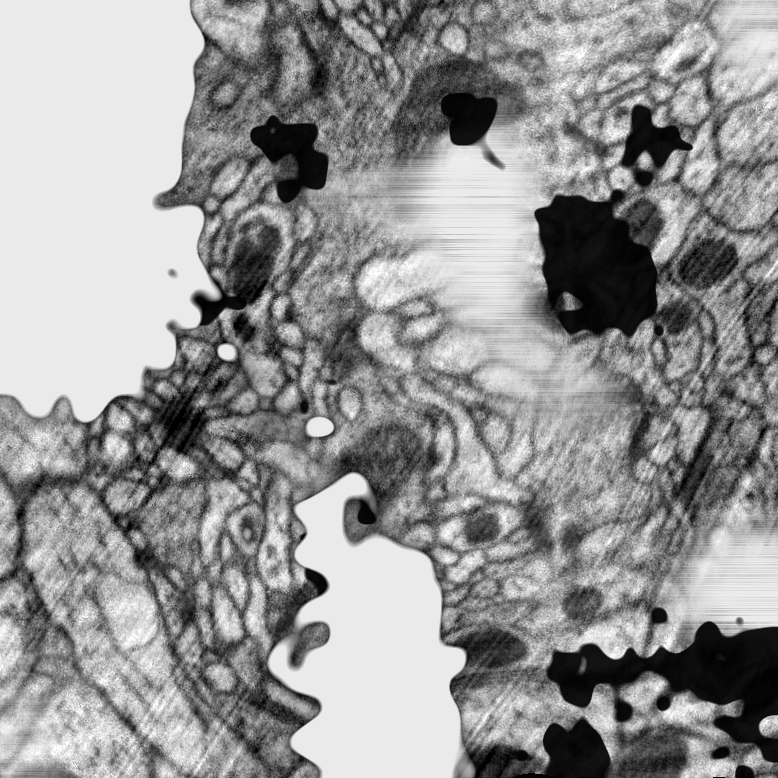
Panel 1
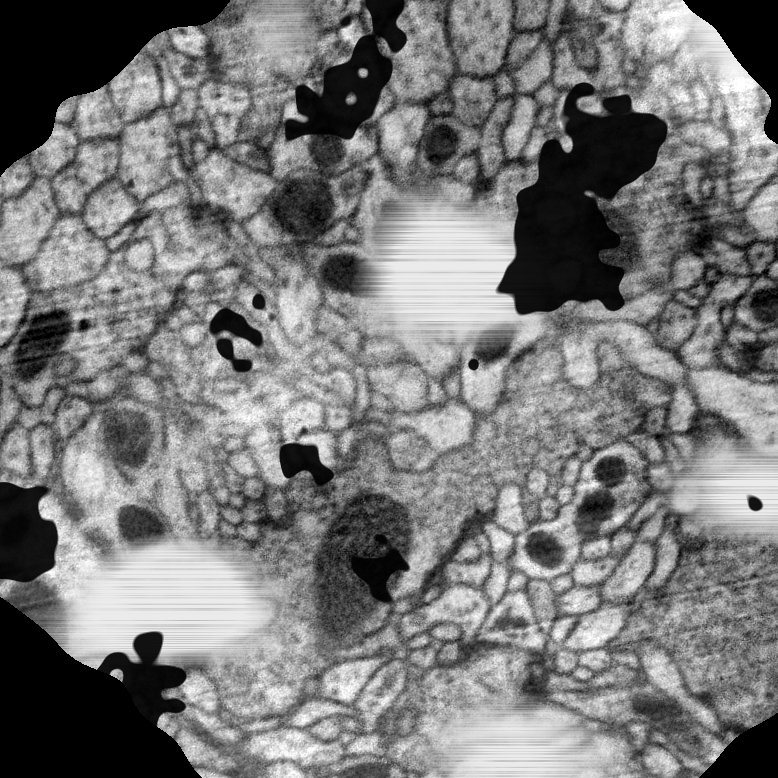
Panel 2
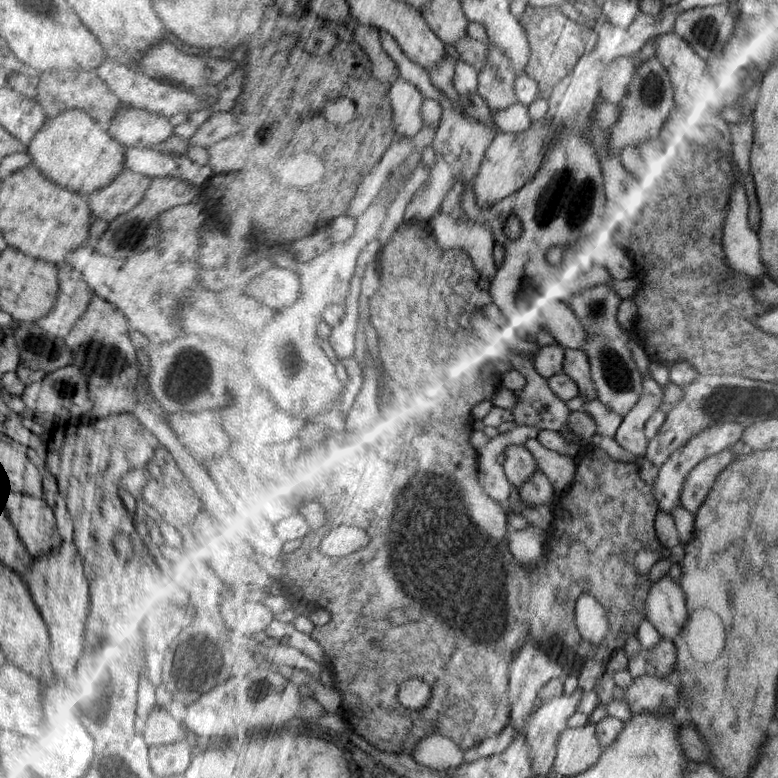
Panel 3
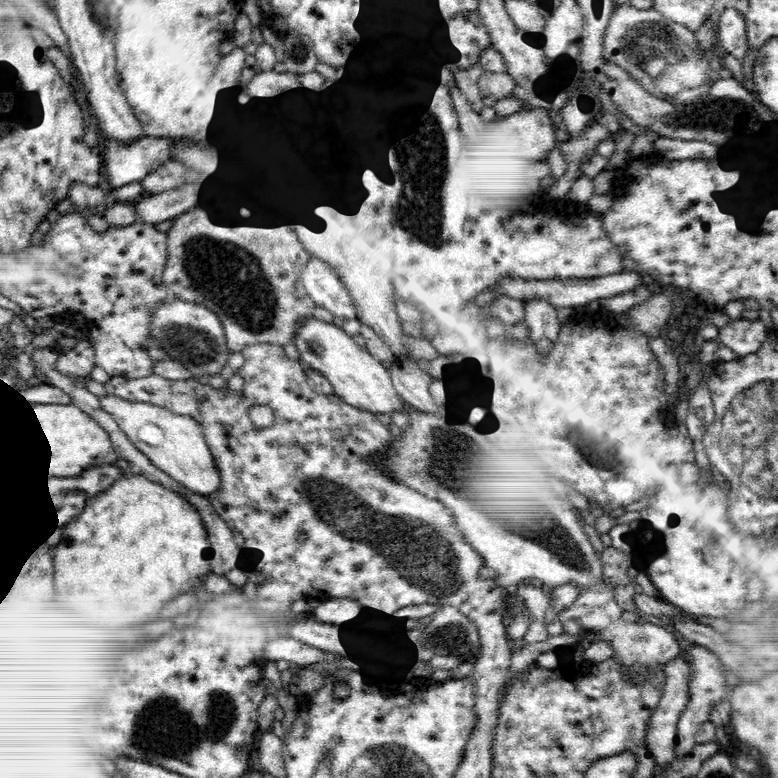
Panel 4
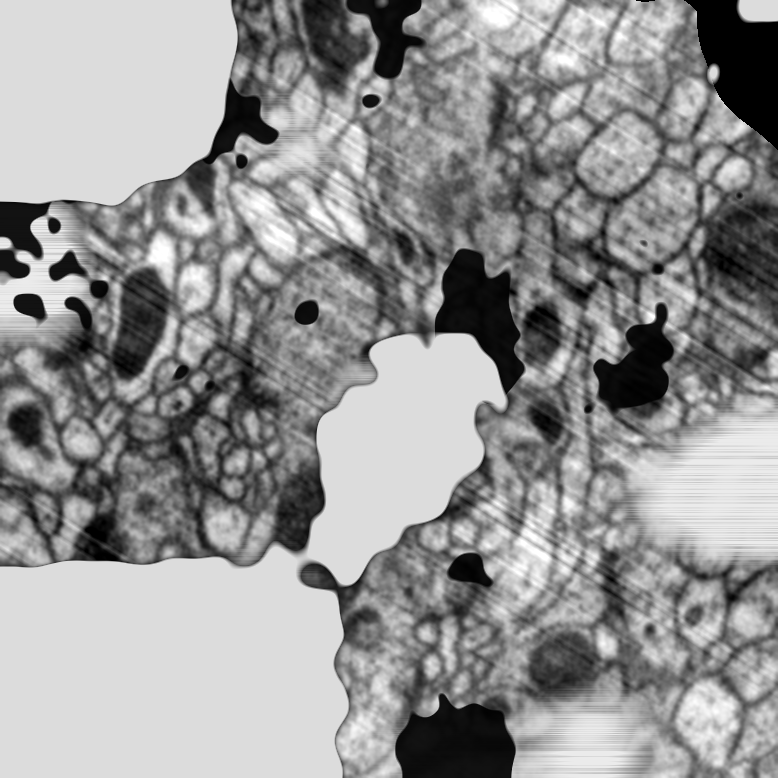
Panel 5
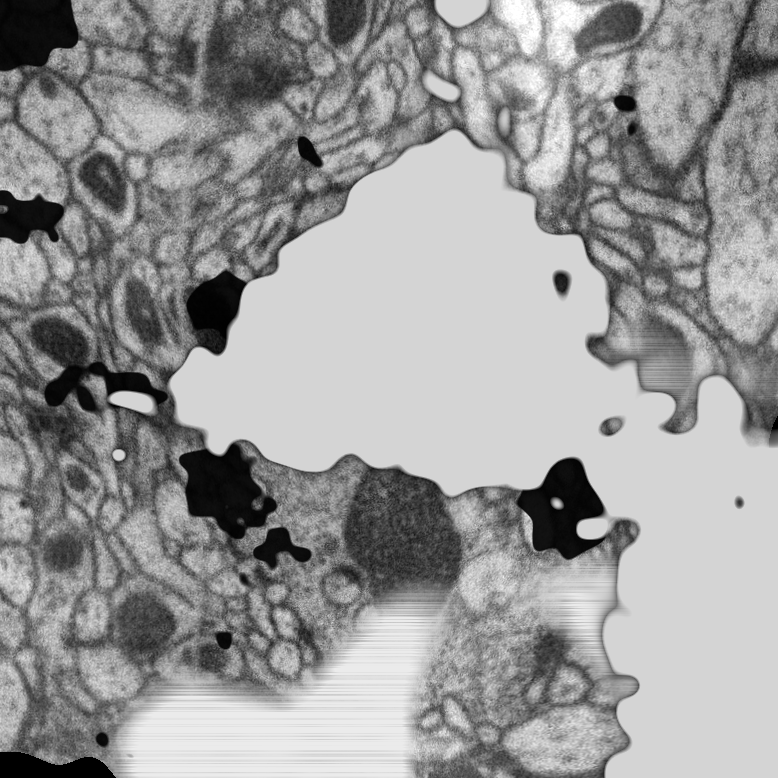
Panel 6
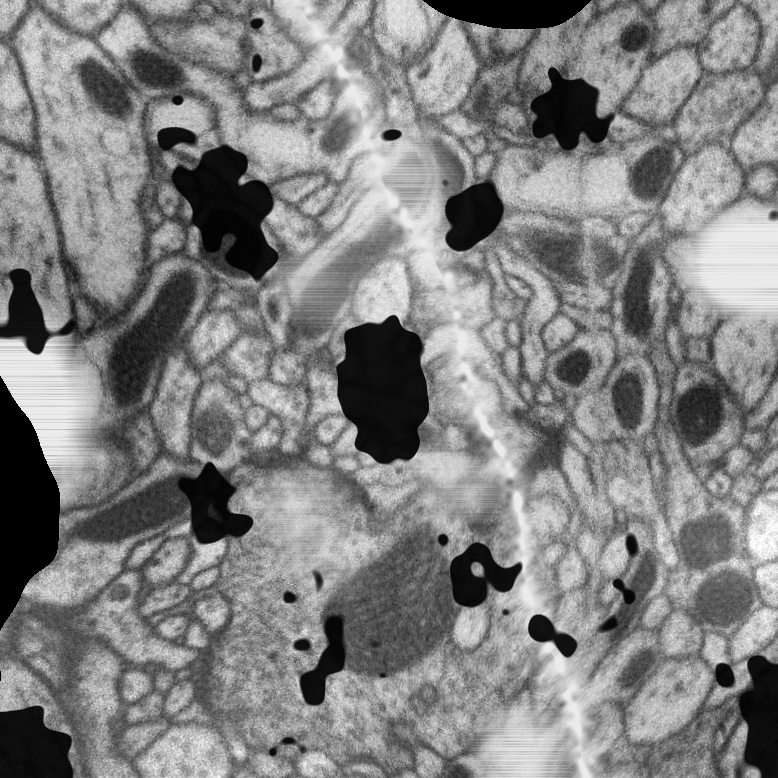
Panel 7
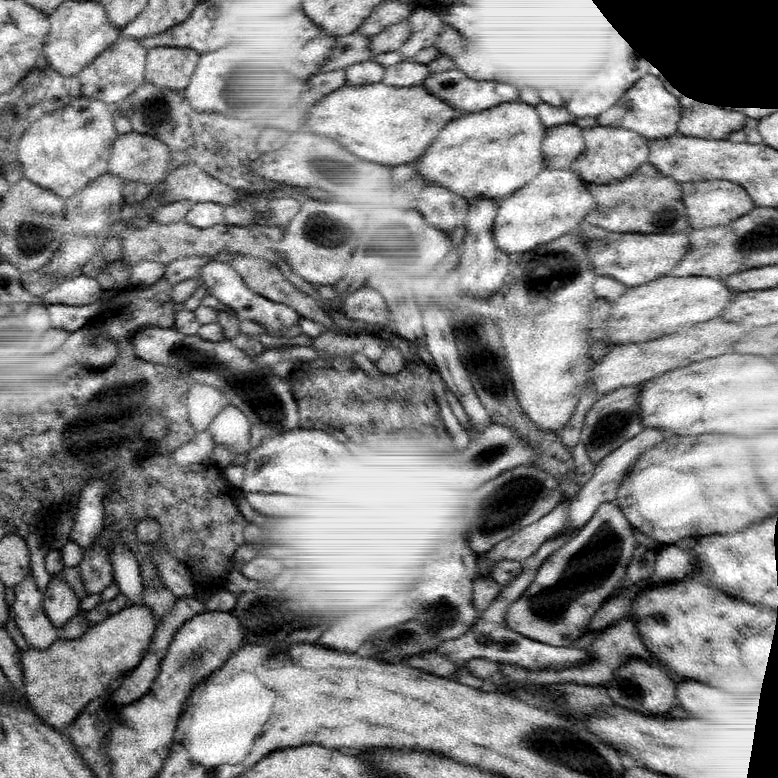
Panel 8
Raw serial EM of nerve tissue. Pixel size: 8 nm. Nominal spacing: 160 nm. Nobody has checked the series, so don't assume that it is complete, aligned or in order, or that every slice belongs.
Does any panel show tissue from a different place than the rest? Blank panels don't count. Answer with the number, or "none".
4

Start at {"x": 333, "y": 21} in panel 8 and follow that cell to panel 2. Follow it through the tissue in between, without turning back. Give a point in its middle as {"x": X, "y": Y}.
{"x": 133, "y": 86}

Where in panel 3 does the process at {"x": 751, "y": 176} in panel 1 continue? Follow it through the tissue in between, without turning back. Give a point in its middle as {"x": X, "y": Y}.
{"x": 24, "y": 286}

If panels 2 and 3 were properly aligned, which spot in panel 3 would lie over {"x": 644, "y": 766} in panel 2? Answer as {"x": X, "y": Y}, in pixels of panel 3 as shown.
{"x": 766, "y": 446}

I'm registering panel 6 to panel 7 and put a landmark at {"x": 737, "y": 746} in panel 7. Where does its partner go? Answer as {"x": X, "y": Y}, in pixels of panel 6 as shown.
{"x": 34, "y": 724}

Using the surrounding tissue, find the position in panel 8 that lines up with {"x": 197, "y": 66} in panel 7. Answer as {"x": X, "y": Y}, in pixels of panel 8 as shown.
{"x": 639, "y": 712}

